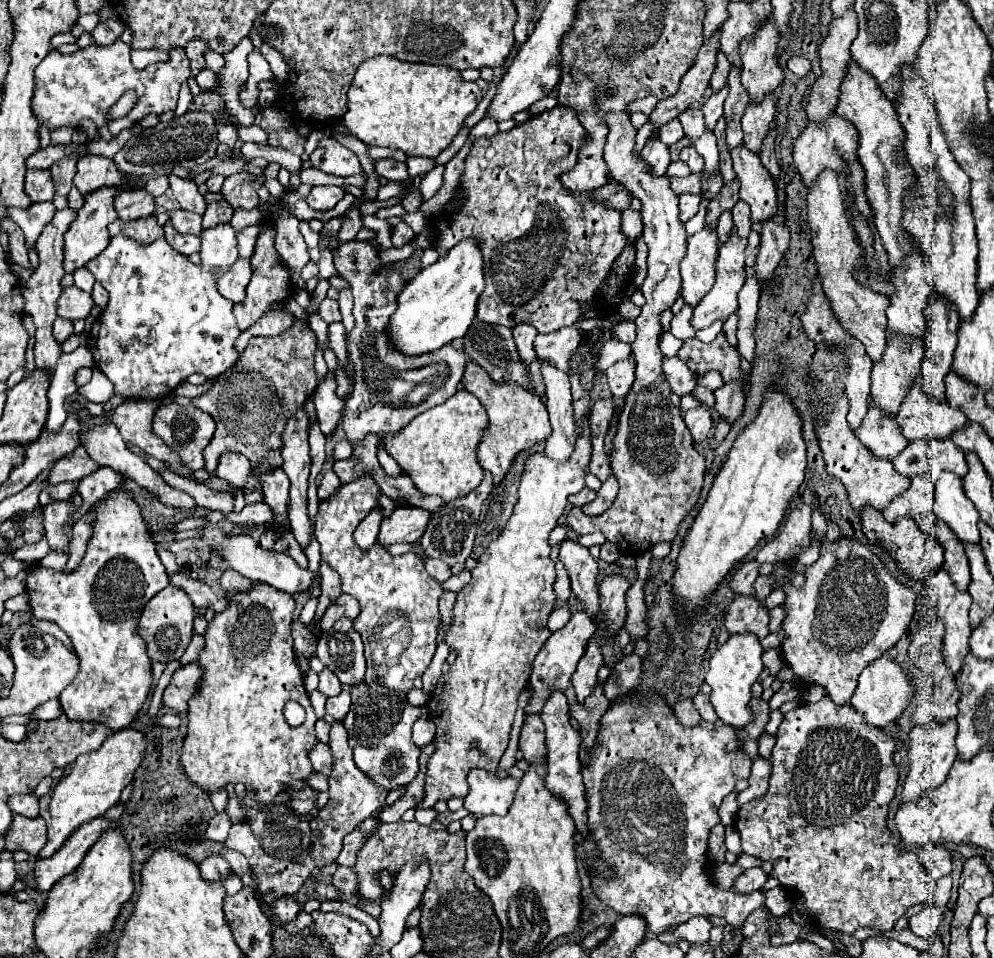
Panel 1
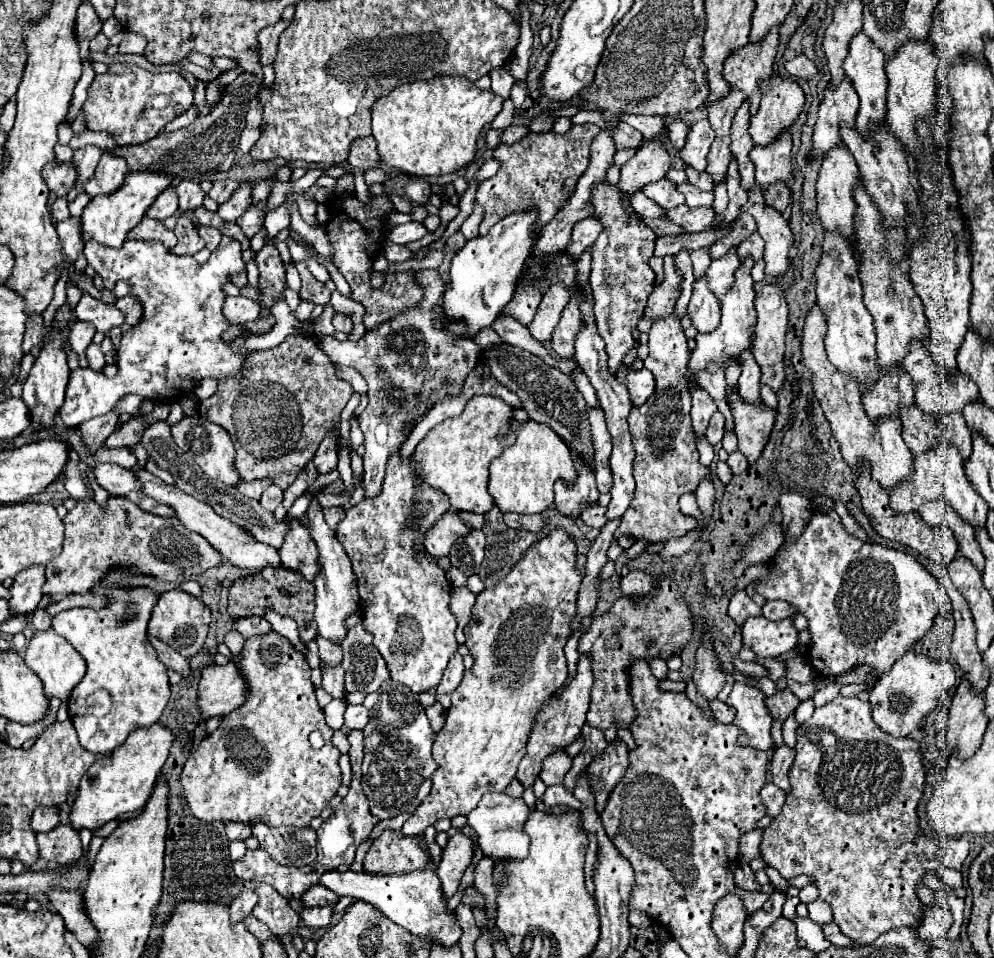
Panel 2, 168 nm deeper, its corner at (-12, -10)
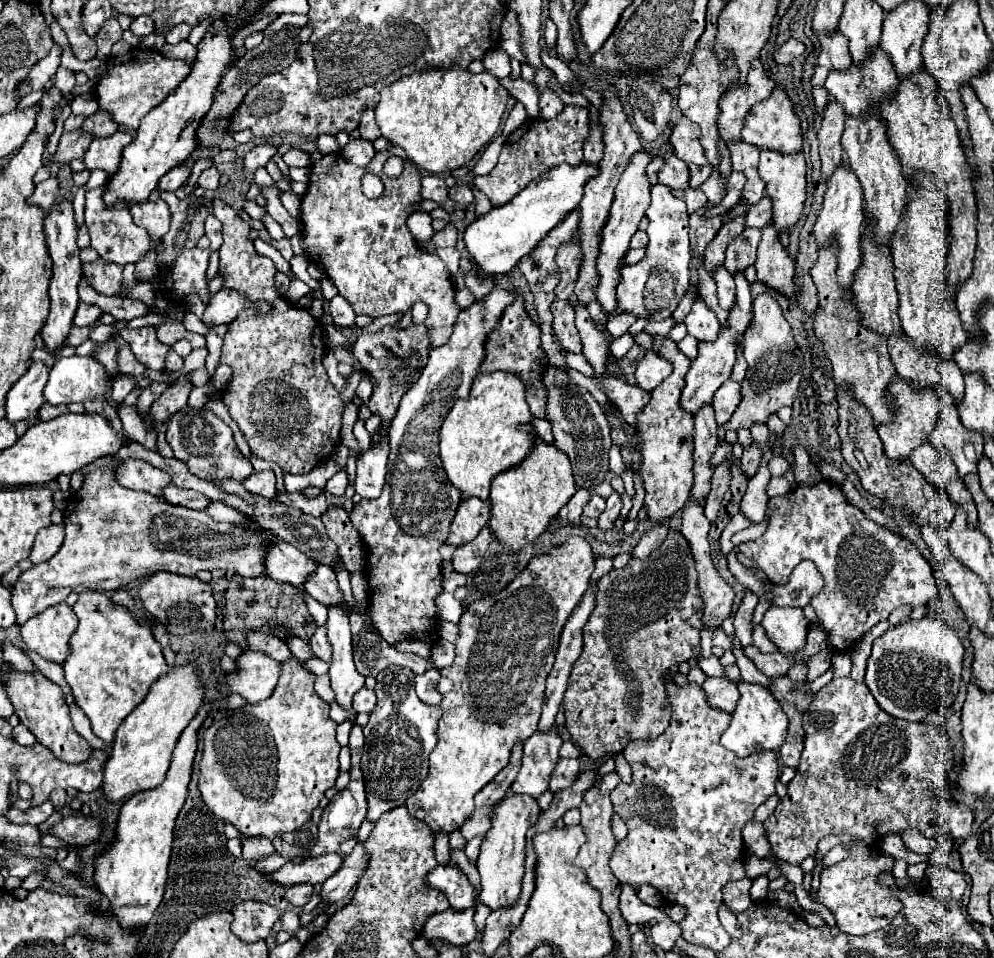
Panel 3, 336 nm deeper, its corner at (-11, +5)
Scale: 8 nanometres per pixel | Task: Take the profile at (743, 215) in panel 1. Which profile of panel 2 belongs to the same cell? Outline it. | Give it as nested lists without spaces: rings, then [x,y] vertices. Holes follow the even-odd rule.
[[[752,232],[752,234],[750,234],[746,240],[742,240],[740,246],[738,246],[738,256],[740,256],[740,260],[744,260],[748,254],[750,254],[754,260],[762,258],[762,254],[764,254],[764,240],[760,240],[760,234],[758,234],[758,232]]]

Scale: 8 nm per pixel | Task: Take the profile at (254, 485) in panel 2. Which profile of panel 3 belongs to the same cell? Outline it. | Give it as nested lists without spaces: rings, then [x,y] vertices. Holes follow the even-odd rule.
[[[261,471],[261,473],[253,473],[251,477],[247,477],[243,481],[243,487],[253,493],[253,495],[261,495],[261,497],[275,497],[277,495],[277,479],[273,471]]]

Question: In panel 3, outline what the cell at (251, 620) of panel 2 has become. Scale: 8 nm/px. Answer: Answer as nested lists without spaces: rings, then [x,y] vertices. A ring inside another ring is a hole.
[[[293,637],[293,639],[283,639],[283,641],[289,645],[291,653],[293,653],[299,661],[307,661],[307,659],[315,657],[315,653],[313,653],[313,649],[309,647],[309,643],[307,643],[307,641],[297,639],[297,637]]]

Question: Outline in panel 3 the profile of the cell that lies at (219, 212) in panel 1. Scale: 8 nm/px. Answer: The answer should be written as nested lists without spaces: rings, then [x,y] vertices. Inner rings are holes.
[[[261,143],[257,147],[253,147],[245,159],[243,159],[243,175],[245,175],[245,181],[251,185],[253,183],[253,173],[255,169],[259,167],[265,167],[267,161],[271,161],[271,157],[277,153],[277,145],[273,143]]]

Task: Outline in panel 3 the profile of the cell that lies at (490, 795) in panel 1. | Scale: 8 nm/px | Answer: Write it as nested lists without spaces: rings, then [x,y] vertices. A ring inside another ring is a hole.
[[[507,795],[493,813],[493,827],[487,831],[477,859],[481,873],[479,901],[491,911],[513,905],[521,893],[521,879],[525,873],[525,833],[537,821],[541,809],[533,797]]]

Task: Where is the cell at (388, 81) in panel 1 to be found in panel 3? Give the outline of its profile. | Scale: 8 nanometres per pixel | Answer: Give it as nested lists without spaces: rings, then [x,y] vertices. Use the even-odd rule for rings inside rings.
[[[457,65],[449,69],[423,69],[399,79],[395,85],[387,85],[381,91],[381,99],[375,107],[375,117],[381,135],[387,137],[391,145],[399,145],[401,149],[405,149],[409,159],[419,169],[431,175],[441,175],[467,165],[479,153],[479,149],[493,139],[495,131],[501,125],[507,99],[507,89],[489,71],[469,73],[467,69],[461,69]]]

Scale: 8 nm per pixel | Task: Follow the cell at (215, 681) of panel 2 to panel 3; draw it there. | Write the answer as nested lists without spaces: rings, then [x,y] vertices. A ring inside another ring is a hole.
[[[245,651],[237,659],[237,673],[227,675],[227,685],[249,703],[259,703],[275,691],[281,663],[261,651]]]

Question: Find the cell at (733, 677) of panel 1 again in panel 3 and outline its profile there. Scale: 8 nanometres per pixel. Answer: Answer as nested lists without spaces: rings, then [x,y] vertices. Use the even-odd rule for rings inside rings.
[[[739,683],[741,699],[737,703],[737,709],[731,717],[729,727],[721,735],[721,745],[729,751],[733,751],[737,757],[747,757],[751,753],[759,751],[777,751],[783,745],[783,739],[787,735],[787,715],[771,695],[771,691],[763,685],[755,683]]]

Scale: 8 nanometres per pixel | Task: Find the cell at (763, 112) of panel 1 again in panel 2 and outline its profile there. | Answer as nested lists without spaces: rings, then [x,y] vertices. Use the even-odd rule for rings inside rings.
[[[780,132],[780,140],[768,144],[768,148],[752,148],[750,160],[756,164],[756,184],[766,188],[776,180],[792,184],[792,164],[790,164],[792,138],[790,132]]]

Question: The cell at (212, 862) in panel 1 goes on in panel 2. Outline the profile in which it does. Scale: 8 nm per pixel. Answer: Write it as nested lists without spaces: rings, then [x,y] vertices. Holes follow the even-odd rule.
[[[242,892],[240,896],[236,896],[230,902],[230,920],[232,920],[232,924],[236,924],[238,920],[244,920],[252,912],[256,902],[258,902],[258,896],[254,892]]]

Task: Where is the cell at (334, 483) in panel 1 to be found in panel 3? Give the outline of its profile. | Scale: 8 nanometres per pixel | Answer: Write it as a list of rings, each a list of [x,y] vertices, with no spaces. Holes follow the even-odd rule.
[[[329,509],[323,513],[321,521],[327,527],[327,535],[339,545],[339,553],[343,557],[347,571],[361,573],[365,567],[367,551],[363,549],[363,543],[359,541],[359,533],[355,533],[355,527],[351,525],[347,511]]]

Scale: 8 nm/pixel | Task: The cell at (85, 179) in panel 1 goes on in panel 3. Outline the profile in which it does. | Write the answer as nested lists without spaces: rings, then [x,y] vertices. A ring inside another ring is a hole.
[[[117,131],[111,137],[95,137],[83,157],[85,167],[91,169],[103,169],[107,173],[115,173],[119,169],[119,157],[125,145],[129,145],[133,137],[129,133]]]

